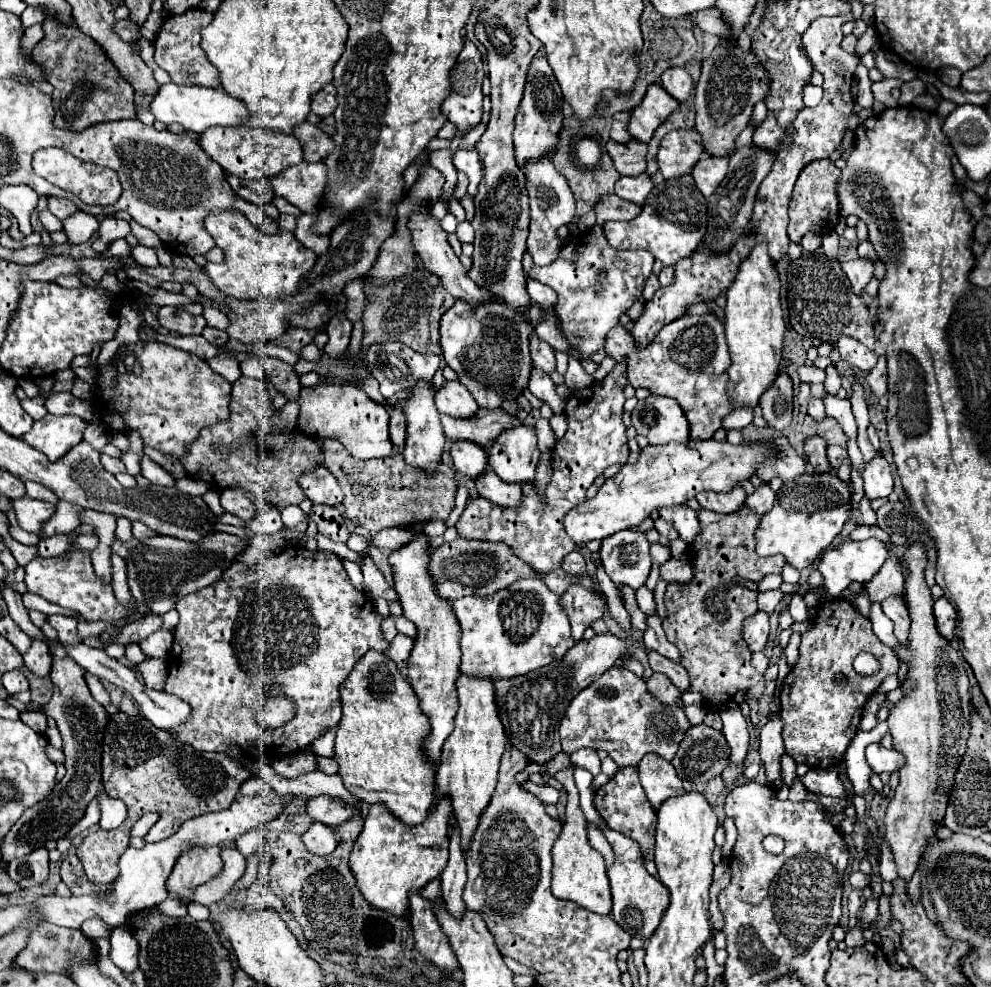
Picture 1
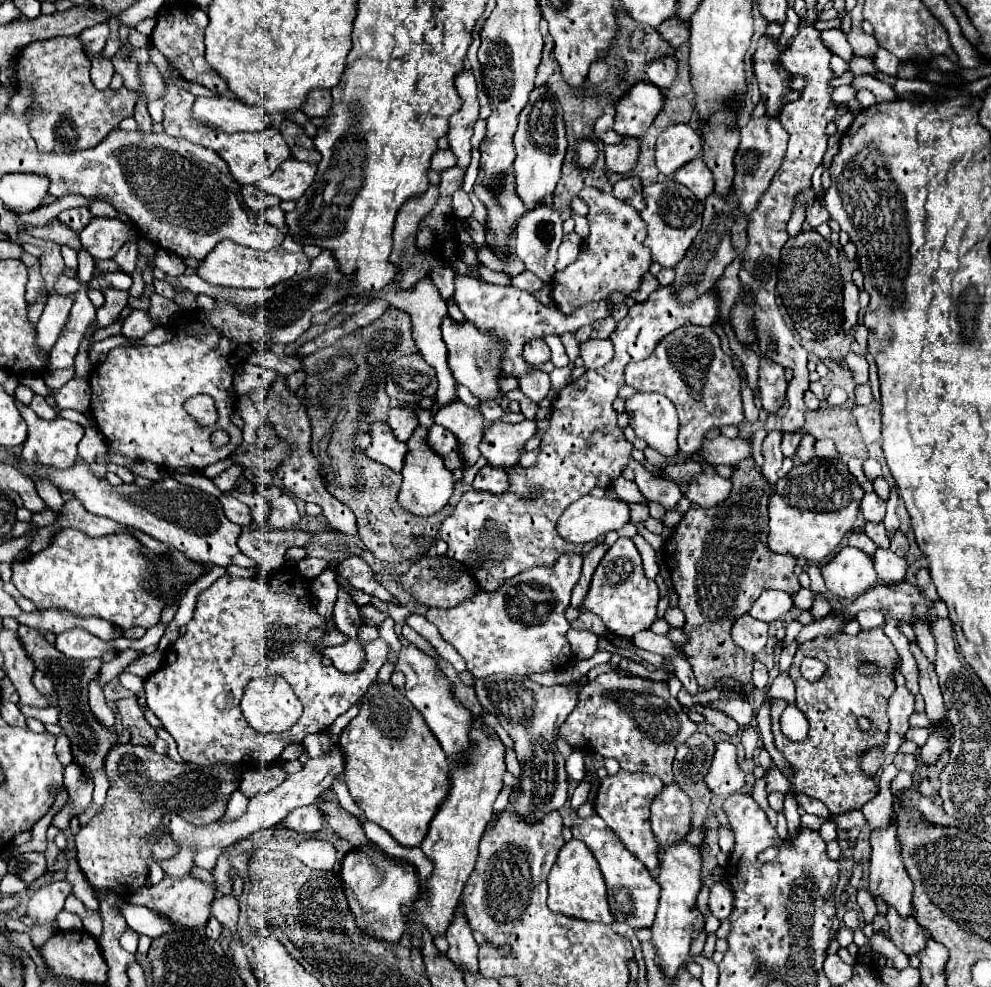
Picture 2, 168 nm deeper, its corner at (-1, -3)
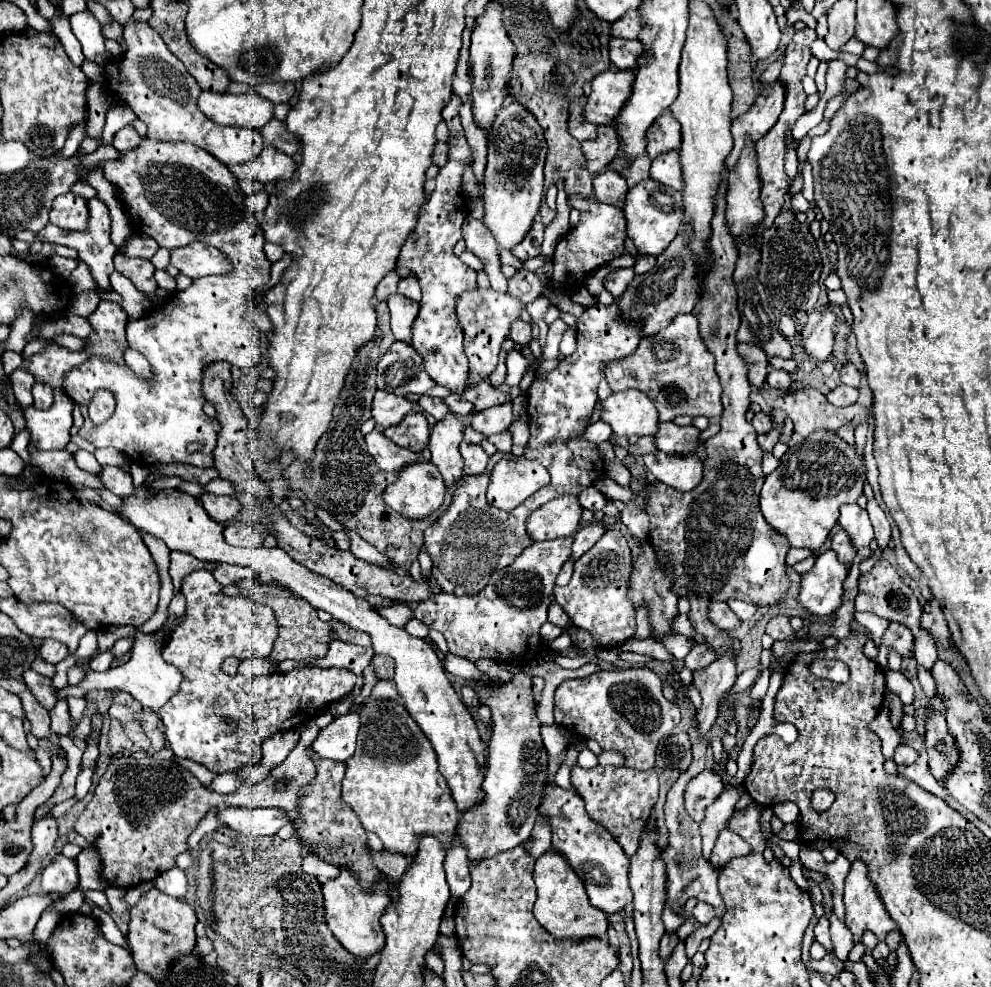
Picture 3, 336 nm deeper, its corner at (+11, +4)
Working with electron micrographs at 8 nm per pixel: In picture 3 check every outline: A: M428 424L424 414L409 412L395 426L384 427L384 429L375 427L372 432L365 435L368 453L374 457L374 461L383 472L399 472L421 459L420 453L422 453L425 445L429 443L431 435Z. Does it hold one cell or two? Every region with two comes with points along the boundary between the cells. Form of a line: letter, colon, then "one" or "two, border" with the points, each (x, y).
A: two, border (381, 429), (381, 433), (394, 444), (416, 451), (419, 454)

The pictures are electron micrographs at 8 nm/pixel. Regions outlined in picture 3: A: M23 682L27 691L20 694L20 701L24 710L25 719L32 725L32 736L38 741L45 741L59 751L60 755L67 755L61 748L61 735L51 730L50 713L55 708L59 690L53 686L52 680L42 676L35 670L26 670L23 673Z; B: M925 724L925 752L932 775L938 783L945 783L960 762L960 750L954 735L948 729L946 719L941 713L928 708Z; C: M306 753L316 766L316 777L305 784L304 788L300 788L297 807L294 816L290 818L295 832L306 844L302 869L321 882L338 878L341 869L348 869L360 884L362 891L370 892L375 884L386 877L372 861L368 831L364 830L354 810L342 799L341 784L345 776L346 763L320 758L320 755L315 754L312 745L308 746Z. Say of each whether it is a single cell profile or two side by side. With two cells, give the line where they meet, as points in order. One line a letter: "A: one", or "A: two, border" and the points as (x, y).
A: two, border (27, 691), (37, 701), (49, 713)
B: one
C: two, border (304, 854), (320, 857), (340, 869)

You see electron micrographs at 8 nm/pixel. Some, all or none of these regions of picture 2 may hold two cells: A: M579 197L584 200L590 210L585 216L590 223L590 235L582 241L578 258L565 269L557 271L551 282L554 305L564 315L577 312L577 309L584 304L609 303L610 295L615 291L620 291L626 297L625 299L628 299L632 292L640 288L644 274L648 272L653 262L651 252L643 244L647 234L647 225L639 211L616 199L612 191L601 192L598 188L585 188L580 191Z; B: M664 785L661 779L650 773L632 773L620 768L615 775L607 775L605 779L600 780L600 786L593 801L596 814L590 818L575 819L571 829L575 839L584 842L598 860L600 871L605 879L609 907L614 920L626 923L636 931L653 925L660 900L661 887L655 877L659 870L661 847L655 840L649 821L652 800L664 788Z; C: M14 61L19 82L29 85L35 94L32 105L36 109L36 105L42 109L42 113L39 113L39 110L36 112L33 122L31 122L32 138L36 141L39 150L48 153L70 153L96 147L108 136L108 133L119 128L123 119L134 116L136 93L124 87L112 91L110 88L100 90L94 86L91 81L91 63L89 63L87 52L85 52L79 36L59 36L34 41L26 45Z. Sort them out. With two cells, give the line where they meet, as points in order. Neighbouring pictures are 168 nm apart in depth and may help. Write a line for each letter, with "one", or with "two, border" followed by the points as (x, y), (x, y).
A: one
B: two, border (596, 814), (624, 845), (654, 877)
C: one

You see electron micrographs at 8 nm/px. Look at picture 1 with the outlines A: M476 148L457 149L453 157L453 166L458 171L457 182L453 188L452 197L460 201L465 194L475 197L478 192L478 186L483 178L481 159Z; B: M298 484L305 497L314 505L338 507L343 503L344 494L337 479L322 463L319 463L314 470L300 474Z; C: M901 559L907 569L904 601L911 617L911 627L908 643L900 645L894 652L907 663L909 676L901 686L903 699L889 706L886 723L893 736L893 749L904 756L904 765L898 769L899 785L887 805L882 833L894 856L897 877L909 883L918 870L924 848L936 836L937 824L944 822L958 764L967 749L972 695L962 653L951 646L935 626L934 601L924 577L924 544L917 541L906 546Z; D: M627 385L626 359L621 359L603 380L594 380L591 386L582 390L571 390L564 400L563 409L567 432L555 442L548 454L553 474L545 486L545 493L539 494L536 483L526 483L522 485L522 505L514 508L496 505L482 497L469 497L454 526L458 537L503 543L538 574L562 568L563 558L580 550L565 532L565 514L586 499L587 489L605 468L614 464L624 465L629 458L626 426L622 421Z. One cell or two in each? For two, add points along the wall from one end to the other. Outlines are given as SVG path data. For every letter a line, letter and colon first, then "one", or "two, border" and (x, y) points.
A: two, border (458, 171), (461, 170), (467, 176), (467, 193)
B: one
C: one
D: one

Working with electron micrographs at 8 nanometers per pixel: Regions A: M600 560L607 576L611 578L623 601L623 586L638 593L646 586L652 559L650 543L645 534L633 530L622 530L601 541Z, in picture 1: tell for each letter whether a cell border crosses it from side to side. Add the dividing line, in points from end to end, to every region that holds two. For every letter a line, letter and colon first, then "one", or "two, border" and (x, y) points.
A: one

